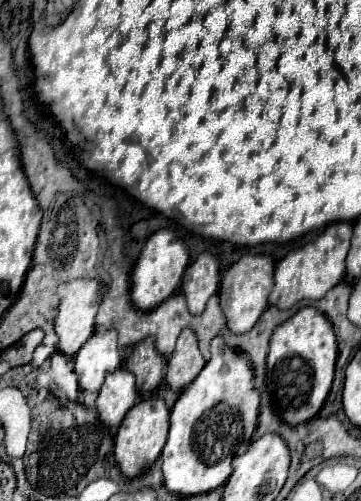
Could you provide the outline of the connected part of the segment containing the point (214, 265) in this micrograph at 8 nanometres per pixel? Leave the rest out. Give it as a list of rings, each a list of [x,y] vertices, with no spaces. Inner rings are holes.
[[[201,253],[193,265],[187,267],[181,283],[181,293],[187,299],[189,313],[201,315],[209,297],[219,289],[219,263],[211,253]]]

